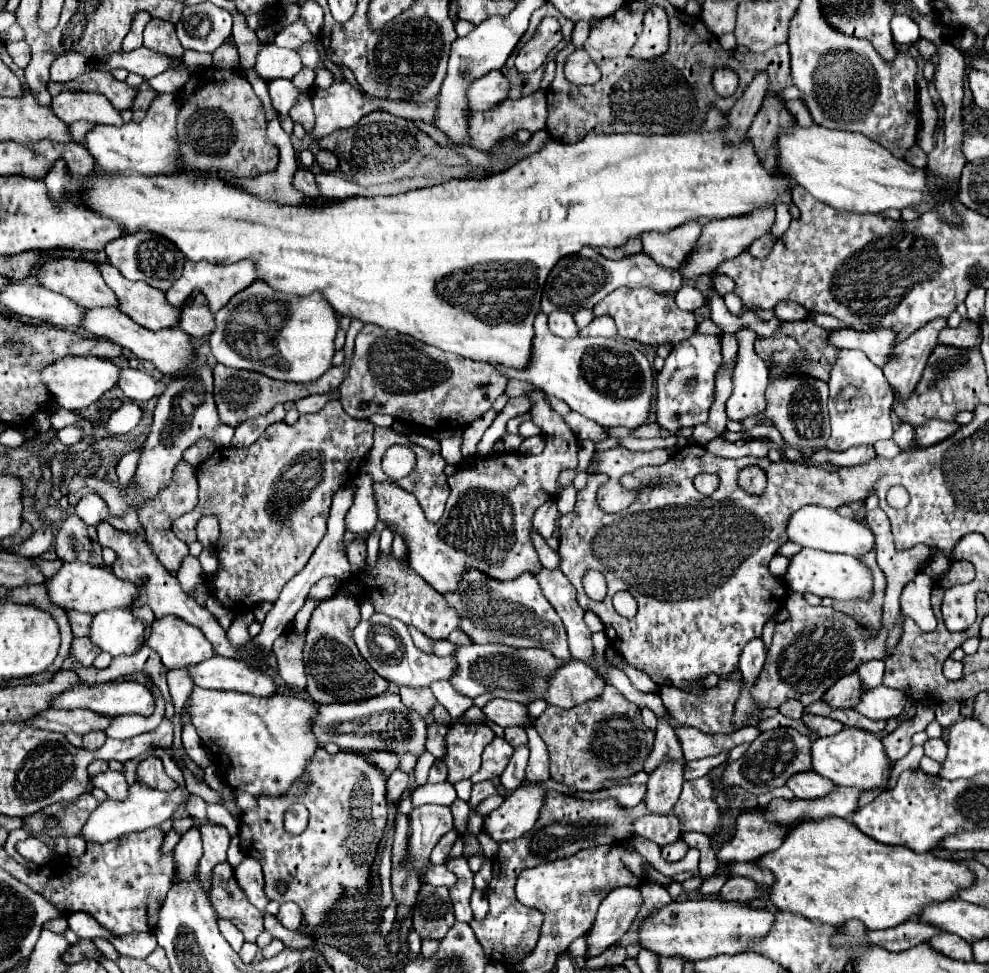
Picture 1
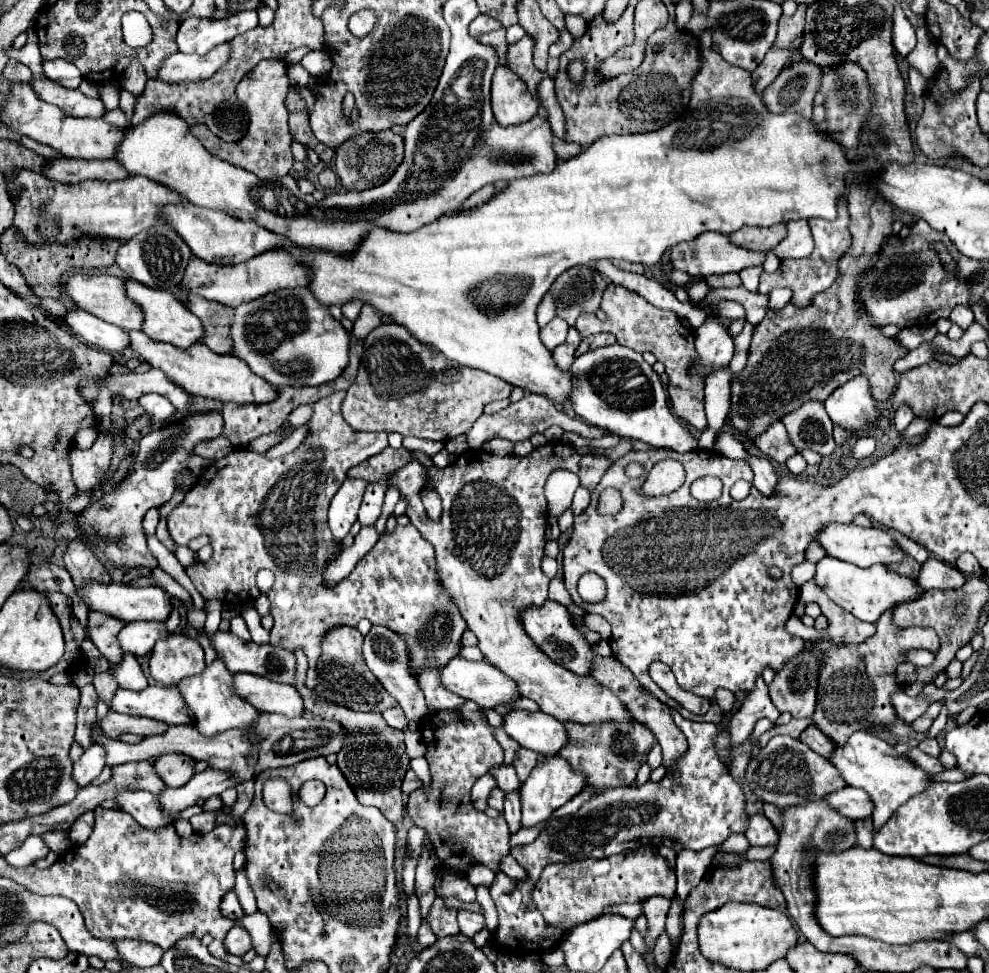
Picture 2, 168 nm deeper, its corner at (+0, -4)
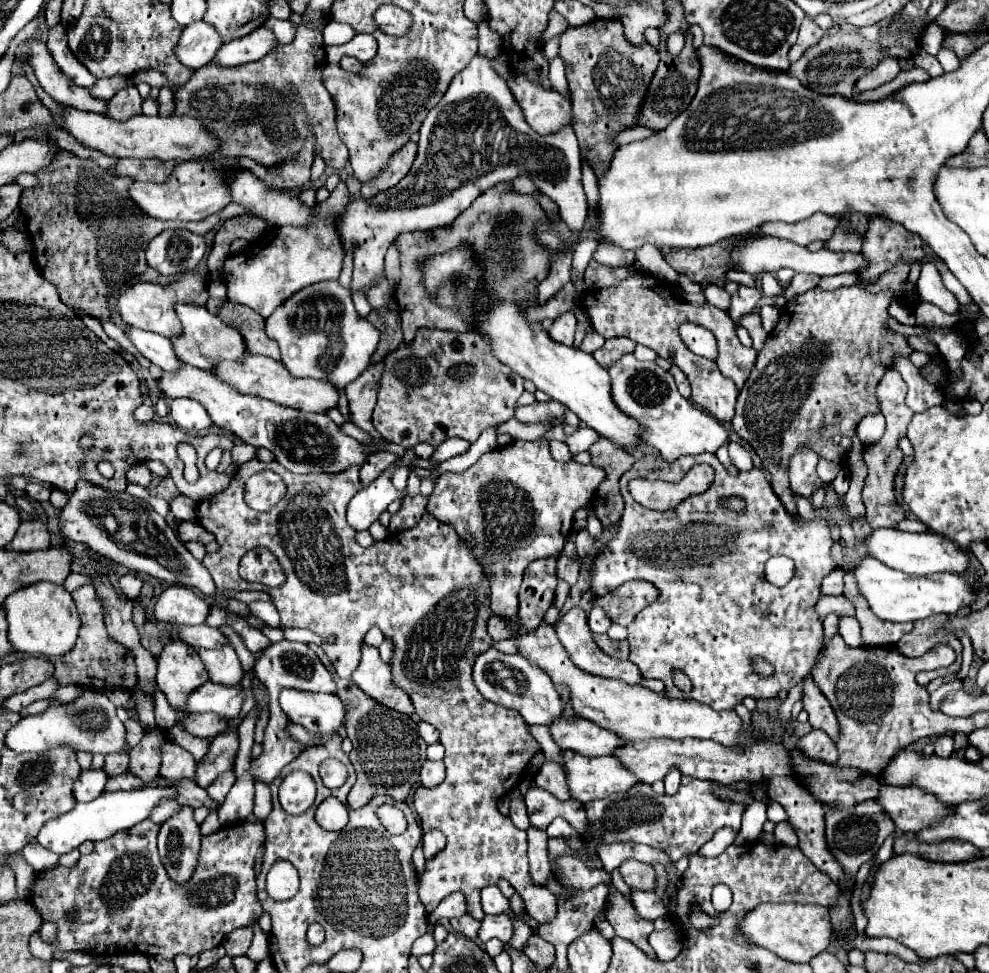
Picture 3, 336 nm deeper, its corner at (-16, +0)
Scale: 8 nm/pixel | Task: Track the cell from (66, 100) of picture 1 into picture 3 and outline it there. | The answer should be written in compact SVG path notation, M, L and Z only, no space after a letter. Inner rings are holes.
M32 39L30 47L26 51L28 63L32 65L42 89L60 105L70 105L80 111L94 111L94 113L106 113L106 101L94 97L86 87L80 87L72 83L52 61L52 55L46 49L44 41Z

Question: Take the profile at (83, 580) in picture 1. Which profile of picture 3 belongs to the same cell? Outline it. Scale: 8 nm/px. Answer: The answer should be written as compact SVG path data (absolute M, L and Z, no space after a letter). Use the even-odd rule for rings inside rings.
M168 585L154 603L152 617L164 623L202 625L208 615L208 601L182 585Z

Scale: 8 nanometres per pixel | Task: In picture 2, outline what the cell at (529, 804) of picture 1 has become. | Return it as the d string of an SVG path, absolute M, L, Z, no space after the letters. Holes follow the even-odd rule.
M546 757L544 763L540 763L532 775L526 779L526 783L520 789L520 801L522 801L522 827L530 827L536 825L540 821L546 821L558 807L562 807L564 803L568 803L568 799L576 797L578 793L582 793L588 787L588 777L584 773L578 773L570 767L570 763L560 757Z

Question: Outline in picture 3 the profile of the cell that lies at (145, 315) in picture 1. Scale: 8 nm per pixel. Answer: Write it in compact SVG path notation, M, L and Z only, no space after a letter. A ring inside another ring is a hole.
M176 303L174 309L182 323L182 333L172 337L170 341L172 341L174 353L180 361L200 367L204 371L212 371L216 361L220 361L220 359L234 359L234 361L244 359L244 339L234 327L228 327L216 315L210 315L210 311L206 307L200 307L200 305Z

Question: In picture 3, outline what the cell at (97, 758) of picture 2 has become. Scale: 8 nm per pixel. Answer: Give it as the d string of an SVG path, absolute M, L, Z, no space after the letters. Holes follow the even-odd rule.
M84 769L74 787L76 801L86 803L86 801L96 799L104 791L106 781L108 781L108 775L104 769Z

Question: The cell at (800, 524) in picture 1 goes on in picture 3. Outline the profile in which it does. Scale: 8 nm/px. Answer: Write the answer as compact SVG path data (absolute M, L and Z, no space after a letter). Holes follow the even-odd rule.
M876 529L864 537L864 545L870 557L886 563L892 569L910 573L910 575L930 575L930 573L964 573L970 565L970 557L956 547L956 543L936 535L934 531L926 533L906 533L898 529Z

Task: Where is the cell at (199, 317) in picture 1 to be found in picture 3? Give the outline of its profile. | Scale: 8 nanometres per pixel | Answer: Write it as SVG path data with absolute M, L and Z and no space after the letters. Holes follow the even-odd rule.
M226 301L224 307L218 311L218 317L226 325L236 327L240 331L240 335L244 337L244 343L248 345L246 347L248 353L280 359L280 353L276 351L276 343L272 343L272 339L264 335L264 319L256 311L252 311L246 305Z

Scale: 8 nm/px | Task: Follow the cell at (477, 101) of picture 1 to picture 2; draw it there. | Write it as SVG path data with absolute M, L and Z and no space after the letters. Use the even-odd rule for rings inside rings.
M496 67L492 81L492 111L500 125L520 125L538 113L538 99L508 67Z

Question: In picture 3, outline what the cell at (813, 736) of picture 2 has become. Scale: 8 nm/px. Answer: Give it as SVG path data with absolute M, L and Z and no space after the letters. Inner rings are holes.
M812 729L806 737L802 737L796 747L800 747L806 755L812 755L814 759L824 759L826 763L836 763L838 759L836 745L828 735L824 735L824 731L818 729Z

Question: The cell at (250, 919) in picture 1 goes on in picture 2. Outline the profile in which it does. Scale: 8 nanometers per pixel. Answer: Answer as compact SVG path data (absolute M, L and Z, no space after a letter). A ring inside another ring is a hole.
M232 927L224 937L224 947L228 953L242 957L244 953L248 953L252 949L250 935L242 927Z

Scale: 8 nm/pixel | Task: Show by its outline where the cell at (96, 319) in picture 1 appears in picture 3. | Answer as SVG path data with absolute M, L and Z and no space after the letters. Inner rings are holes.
M248 355L244 361L220 361L216 365L214 375L234 387L236 391L242 391L244 395L252 397L262 397L268 401L274 401L278 405L288 405L300 411L312 411L312 413L324 413L330 407L336 407L338 403L338 389L332 387L330 383L320 383L316 379L296 379L288 375L286 367L270 357L260 357L260 355Z

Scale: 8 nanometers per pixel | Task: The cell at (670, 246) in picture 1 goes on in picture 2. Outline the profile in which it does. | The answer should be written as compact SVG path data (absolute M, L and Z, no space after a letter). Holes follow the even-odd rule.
M706 233L700 239L692 239L692 243L680 243L672 249L672 267L690 273L692 277L708 277L708 275L724 275L724 273L740 273L742 269L762 265L766 261L766 253L754 253L744 247L738 247L730 241L728 235Z

